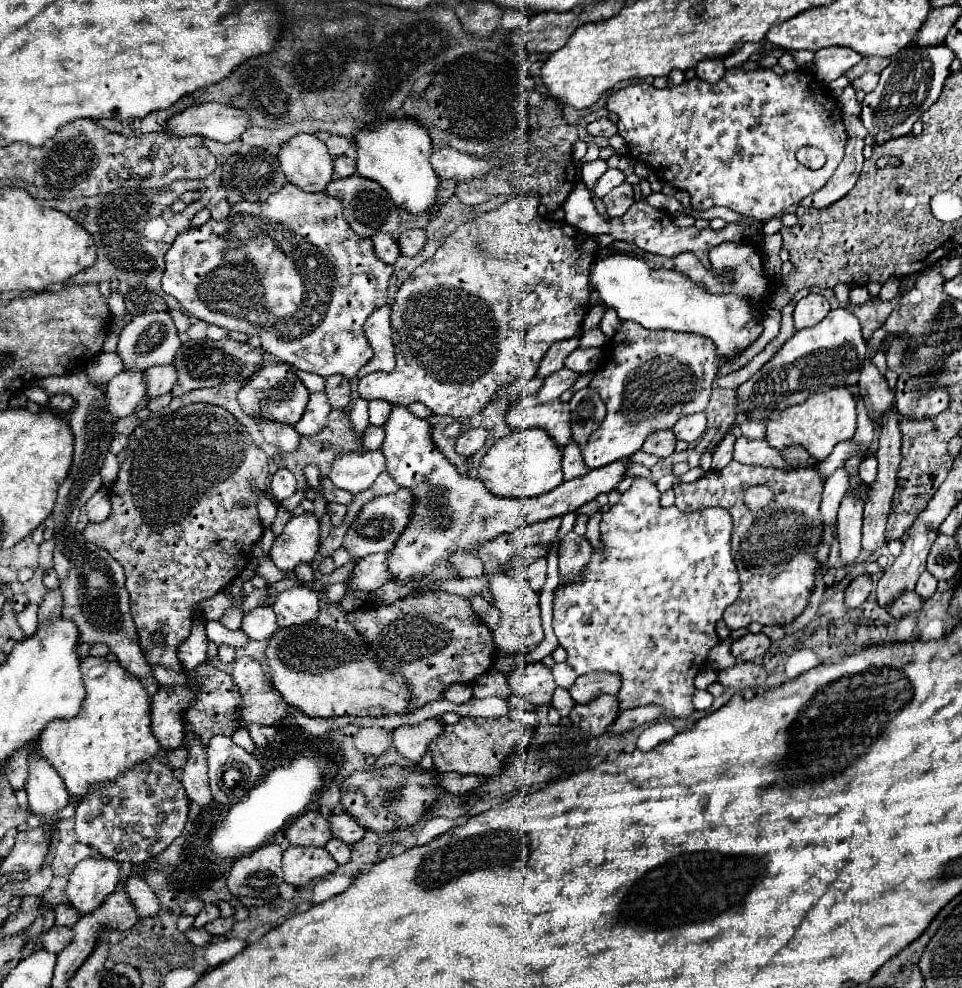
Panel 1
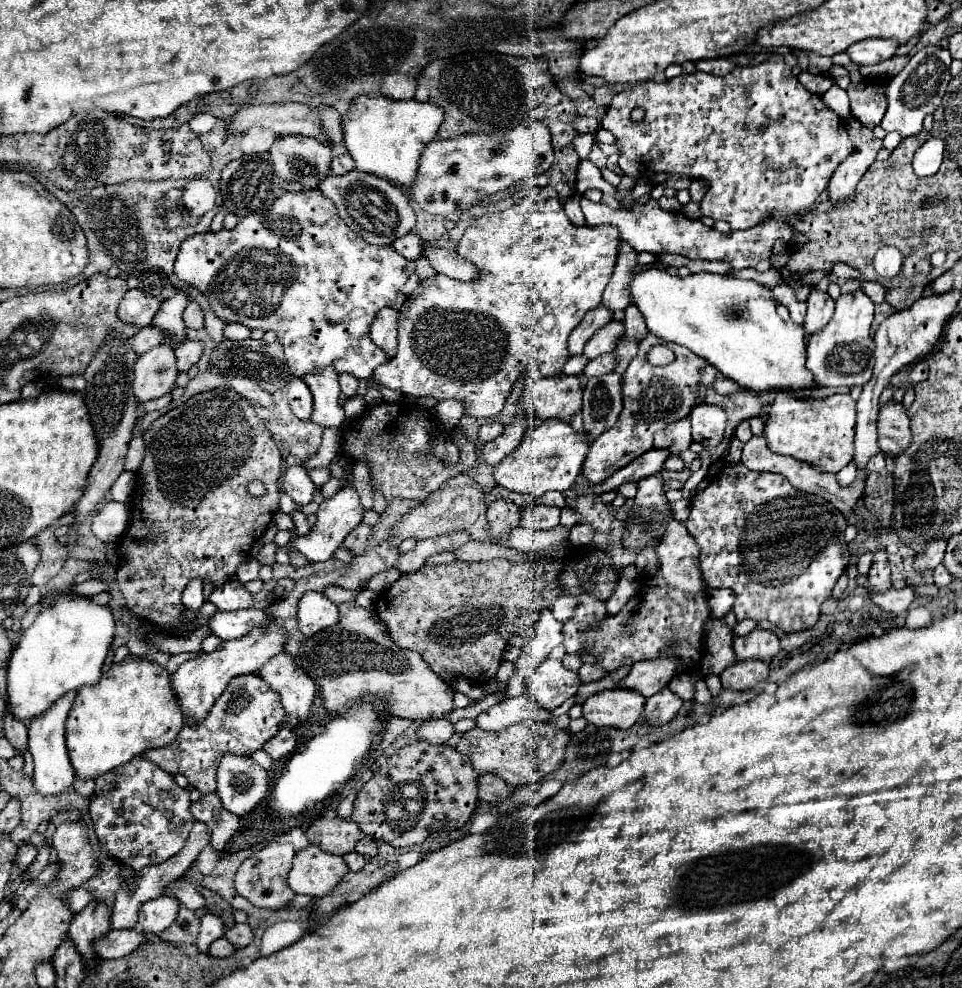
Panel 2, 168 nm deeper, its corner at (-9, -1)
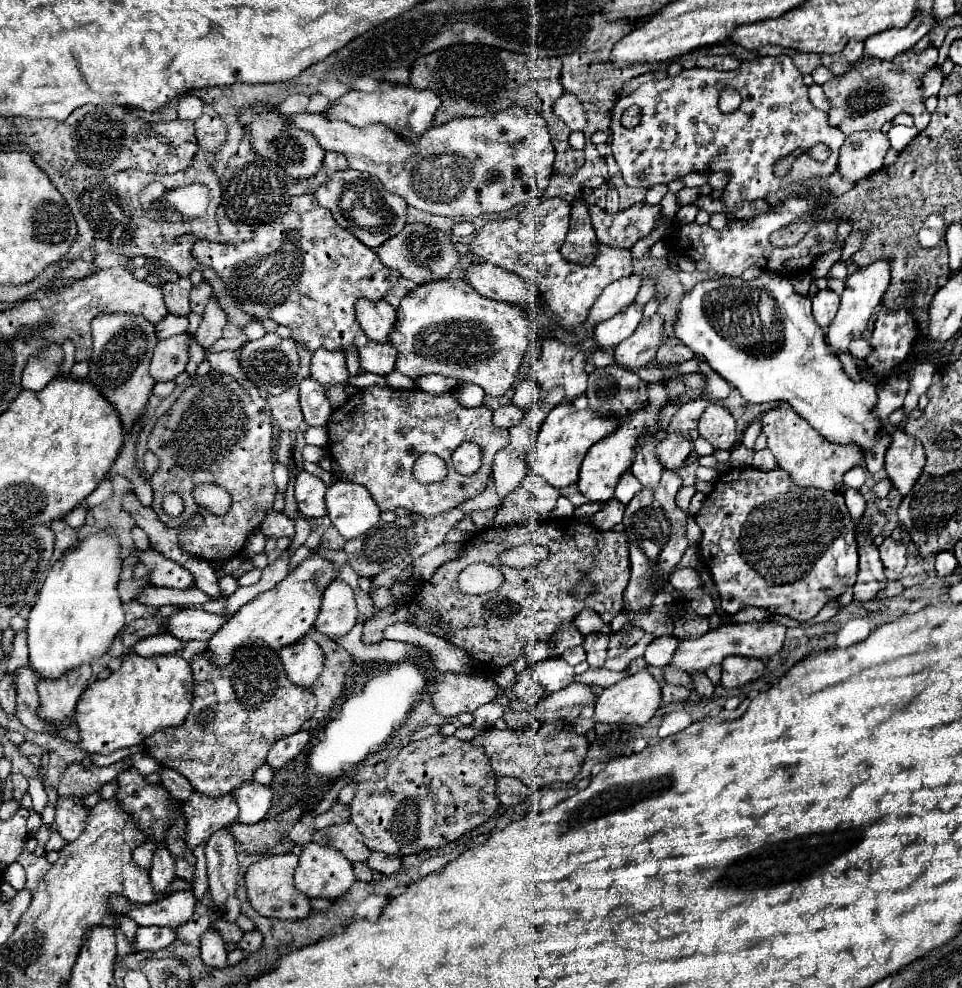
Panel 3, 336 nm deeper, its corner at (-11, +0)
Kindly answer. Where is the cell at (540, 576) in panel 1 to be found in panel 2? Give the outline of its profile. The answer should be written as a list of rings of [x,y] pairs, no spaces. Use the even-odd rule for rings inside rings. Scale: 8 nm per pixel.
[[[559,595],[557,599],[555,599],[555,605],[553,605],[553,615],[561,621],[561,623],[565,623],[565,619],[569,621],[571,617],[573,617],[573,611],[575,611],[575,605],[579,603],[579,599],[577,597],[573,597],[571,599],[571,595]]]

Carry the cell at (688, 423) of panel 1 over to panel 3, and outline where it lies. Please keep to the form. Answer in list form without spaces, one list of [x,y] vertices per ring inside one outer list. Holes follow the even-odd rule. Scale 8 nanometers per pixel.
[[[709,404],[699,420],[699,436],[711,442],[717,450],[731,450],[735,444],[735,418],[723,406]]]

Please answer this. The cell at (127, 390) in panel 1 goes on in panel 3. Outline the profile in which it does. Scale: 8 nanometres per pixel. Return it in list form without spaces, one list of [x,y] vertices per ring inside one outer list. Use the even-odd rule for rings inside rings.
[[[179,334],[155,346],[151,366],[149,366],[149,374],[153,376],[155,382],[171,382],[181,372],[185,372],[189,360],[187,338],[189,334]]]

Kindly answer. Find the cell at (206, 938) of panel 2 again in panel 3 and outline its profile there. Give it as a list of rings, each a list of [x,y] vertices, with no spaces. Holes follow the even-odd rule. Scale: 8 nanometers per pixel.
[[[209,928],[201,936],[201,958],[205,964],[213,968],[225,968],[227,966],[227,950],[221,934],[213,928]]]

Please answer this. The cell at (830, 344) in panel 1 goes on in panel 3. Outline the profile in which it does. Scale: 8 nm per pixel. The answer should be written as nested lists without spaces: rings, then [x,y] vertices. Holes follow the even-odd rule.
[[[873,262],[869,264],[867,268],[859,268],[855,274],[847,276],[847,286],[841,294],[841,306],[839,306],[839,312],[835,316],[835,320],[829,324],[827,328],[827,346],[839,354],[839,352],[849,352],[849,344],[857,338],[861,338],[863,330],[867,328],[867,322],[871,318],[871,314],[875,312],[877,304],[881,302],[883,298],[883,292],[889,284],[889,264],[887,262]]]

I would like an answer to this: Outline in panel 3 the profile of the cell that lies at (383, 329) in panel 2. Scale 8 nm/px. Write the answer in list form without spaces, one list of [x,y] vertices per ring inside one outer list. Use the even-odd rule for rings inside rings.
[[[359,300],[355,304],[355,312],[357,312],[357,320],[369,340],[389,342],[389,336],[397,322],[397,312],[391,304],[387,304],[385,300],[379,300],[379,302]]]

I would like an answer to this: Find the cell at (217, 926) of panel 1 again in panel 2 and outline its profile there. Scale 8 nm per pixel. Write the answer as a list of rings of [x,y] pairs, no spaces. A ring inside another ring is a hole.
[[[233,925],[225,931],[225,939],[235,947],[247,947],[253,941],[253,931],[249,925]]]

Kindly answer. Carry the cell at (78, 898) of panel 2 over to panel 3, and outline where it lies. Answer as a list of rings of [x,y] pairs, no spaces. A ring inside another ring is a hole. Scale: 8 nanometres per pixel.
[[[191,890],[173,892],[151,904],[129,904],[124,896],[114,894],[108,908],[127,914],[139,926],[167,926],[177,928],[187,922],[195,908],[195,896]]]

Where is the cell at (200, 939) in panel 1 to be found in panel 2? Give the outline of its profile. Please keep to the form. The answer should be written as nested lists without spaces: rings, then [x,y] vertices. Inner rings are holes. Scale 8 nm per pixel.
[[[223,937],[219,941],[215,941],[209,949],[209,955],[213,955],[213,957],[231,957],[233,953],[235,953],[235,947]]]

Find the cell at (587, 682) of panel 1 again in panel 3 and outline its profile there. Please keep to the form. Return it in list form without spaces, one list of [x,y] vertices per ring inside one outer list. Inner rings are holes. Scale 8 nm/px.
[[[749,622],[749,624],[721,624],[699,638],[683,638],[667,666],[679,668],[687,674],[705,672],[711,664],[721,664],[727,656],[747,656],[747,658],[769,658],[777,654],[785,640],[785,626],[777,622]]]

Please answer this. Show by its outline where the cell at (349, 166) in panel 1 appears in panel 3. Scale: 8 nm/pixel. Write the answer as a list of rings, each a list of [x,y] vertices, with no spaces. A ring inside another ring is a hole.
[[[327,152],[323,164],[325,164],[329,170],[333,170],[333,172],[335,172],[335,170],[345,170],[345,168],[349,168],[349,162],[345,160],[345,156],[341,156],[341,154],[337,154],[337,152]]]

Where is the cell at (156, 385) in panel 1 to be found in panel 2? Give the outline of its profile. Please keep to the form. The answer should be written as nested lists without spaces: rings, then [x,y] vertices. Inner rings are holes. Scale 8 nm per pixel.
[[[185,341],[175,349],[177,355],[177,365],[179,371],[187,371],[191,365],[195,365],[199,361],[199,357],[203,355],[203,343],[201,341]]]

